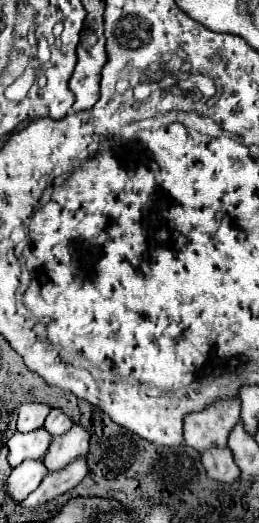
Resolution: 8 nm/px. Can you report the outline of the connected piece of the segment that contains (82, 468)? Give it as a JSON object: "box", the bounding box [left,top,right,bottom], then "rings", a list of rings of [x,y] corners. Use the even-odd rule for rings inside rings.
{"box":[20,455,88,507],"rings":[[[86,455],[74,459],[70,465],[54,471],[54,473],[48,473],[44,477],[44,481],[40,483],[40,487],[30,493],[30,497],[26,497],[20,507],[34,507],[34,505],[40,505],[40,503],[46,503],[48,499],[54,499],[66,491],[70,491],[72,487],[76,487],[88,473],[88,461],[86,461]]]}

